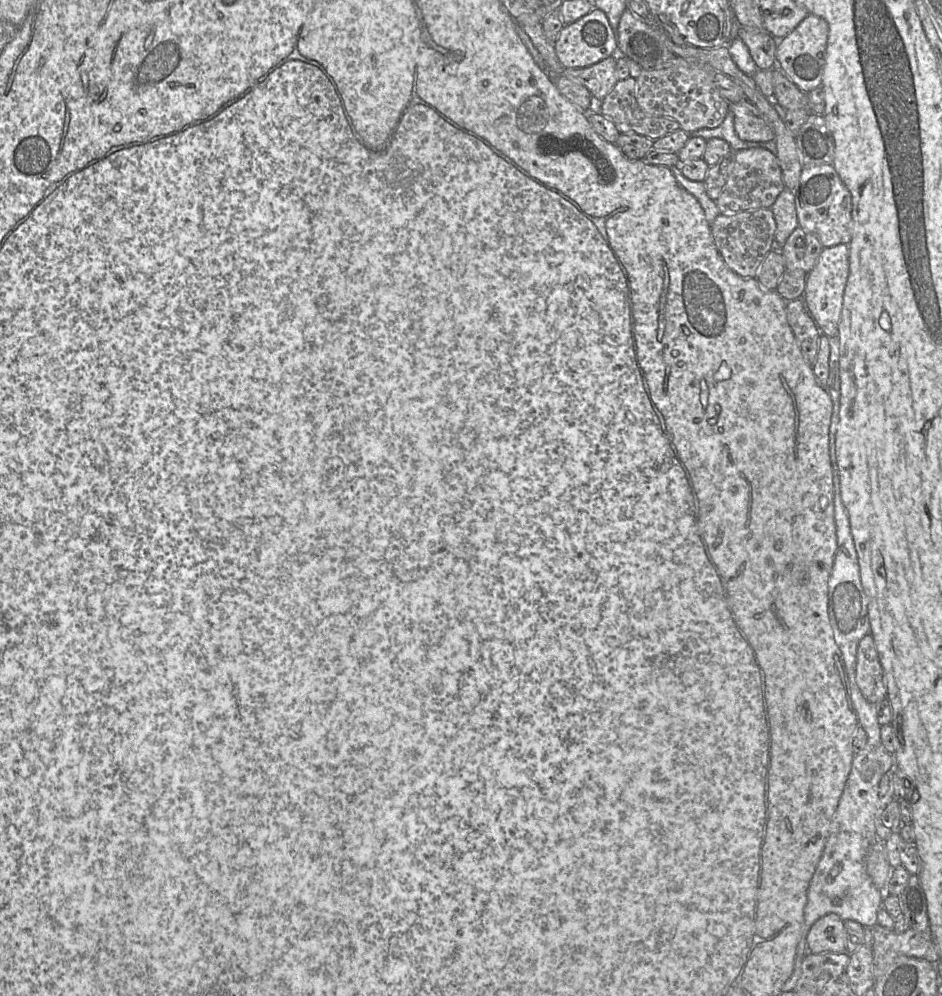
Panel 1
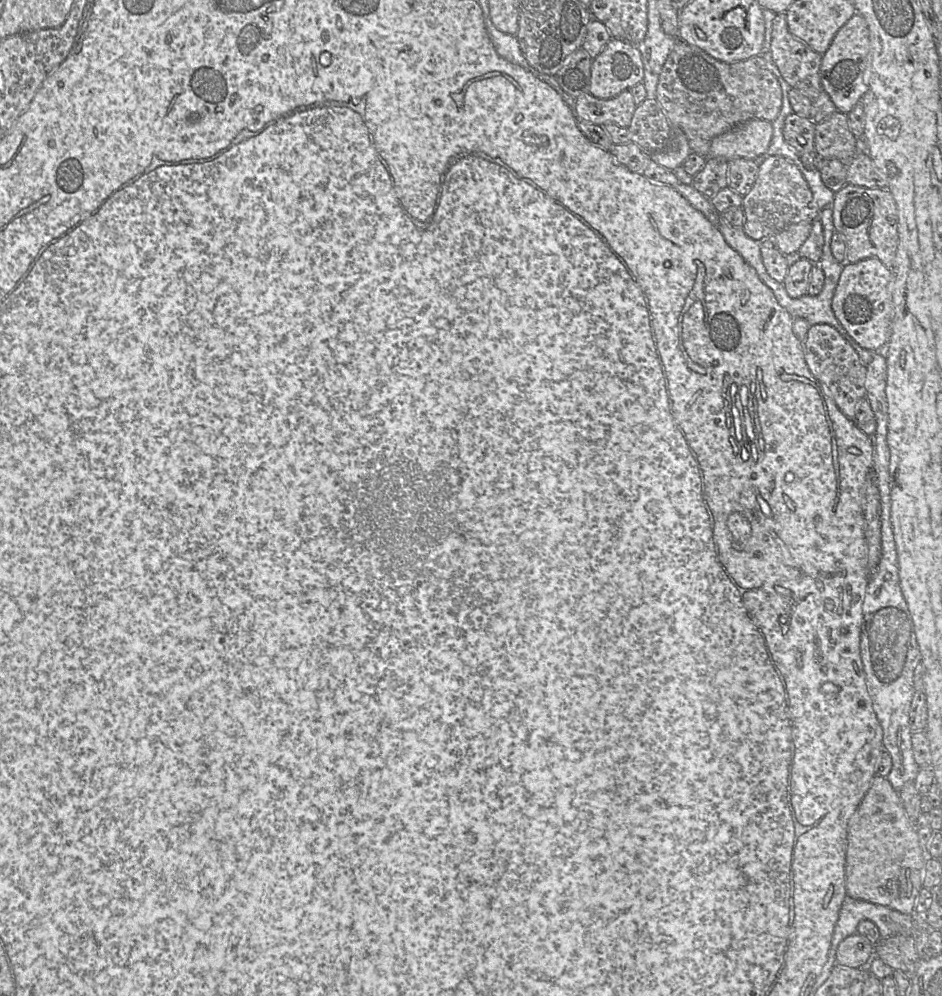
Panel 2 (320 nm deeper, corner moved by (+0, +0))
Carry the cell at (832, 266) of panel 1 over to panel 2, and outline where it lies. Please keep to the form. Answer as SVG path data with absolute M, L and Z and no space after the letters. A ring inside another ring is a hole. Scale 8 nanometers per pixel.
M876 257L866 258L855 263L845 262L834 292L832 309L836 318L856 343L871 352L883 350L890 337L894 318L893 280L892 270Z

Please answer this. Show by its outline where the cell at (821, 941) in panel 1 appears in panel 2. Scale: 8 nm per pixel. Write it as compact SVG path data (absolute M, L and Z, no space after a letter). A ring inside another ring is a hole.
M860 934L843 939L836 949L836 964L850 968L867 968L875 956L875 945Z

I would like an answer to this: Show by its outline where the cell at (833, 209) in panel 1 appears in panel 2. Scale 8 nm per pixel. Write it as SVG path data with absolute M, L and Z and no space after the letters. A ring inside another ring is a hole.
M847 184L835 193L832 203L833 224L846 242L846 262L876 257L892 268L896 257L899 236L895 200L886 189L868 188Z

